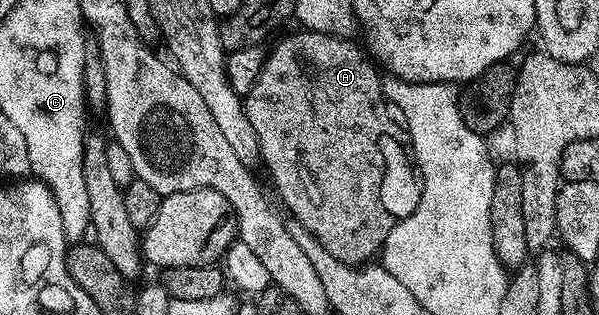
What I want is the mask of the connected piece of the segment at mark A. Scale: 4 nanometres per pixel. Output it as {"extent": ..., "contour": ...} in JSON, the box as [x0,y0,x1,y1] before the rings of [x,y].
{"extent":[244,29,392,265],"contour":[[[304,29],[300,33],[292,33],[284,37],[264,57],[264,65],[260,68],[258,79],[252,84],[244,97],[244,110],[250,119],[250,127],[260,140],[260,157],[268,164],[268,173],[276,184],[276,193],[284,200],[286,208],[292,212],[291,216],[299,221],[306,231],[310,231],[338,259],[347,265],[359,265],[373,260],[372,257],[384,248],[386,235],[392,230],[388,226],[388,213],[380,209],[380,197],[376,197],[376,189],[380,189],[380,153],[376,153],[376,133],[380,133],[380,101],[384,97],[384,86],[381,74],[376,74],[378,65],[363,48],[359,49],[355,40],[347,37],[335,37],[329,33],[319,33],[313,29]]]}

